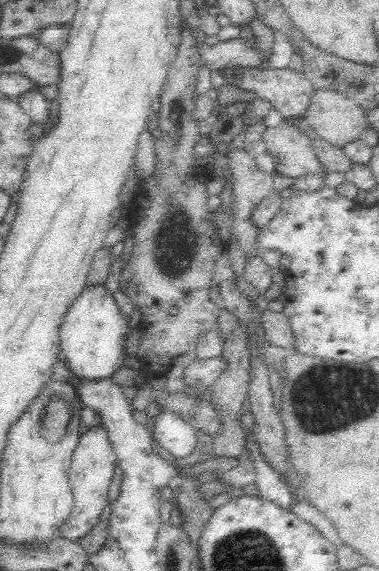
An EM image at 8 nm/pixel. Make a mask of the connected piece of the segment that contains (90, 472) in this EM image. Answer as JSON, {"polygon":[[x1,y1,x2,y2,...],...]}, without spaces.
{"polygon":[[103,426,90,428,80,438,80,443,74,450,69,471,69,482,73,494,73,504,70,513,57,527,56,535,77,542,85,538,100,521,104,507,108,505,108,491,117,461,114,448,108,440,108,433]]}

